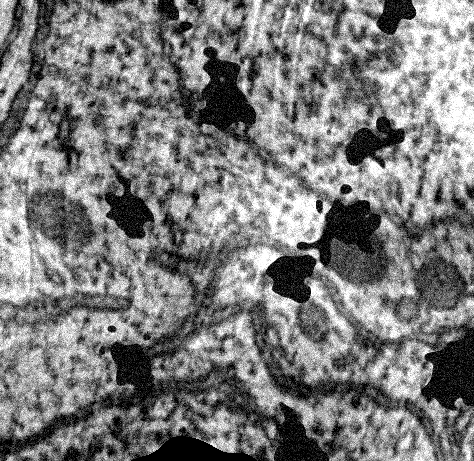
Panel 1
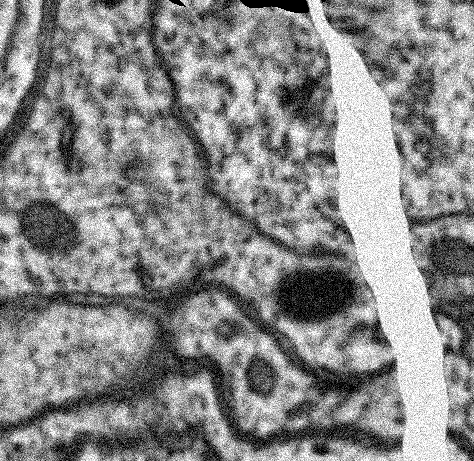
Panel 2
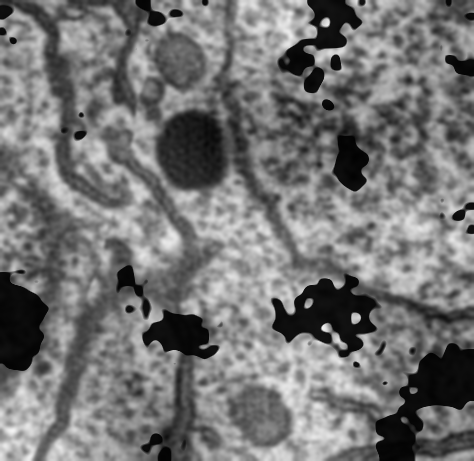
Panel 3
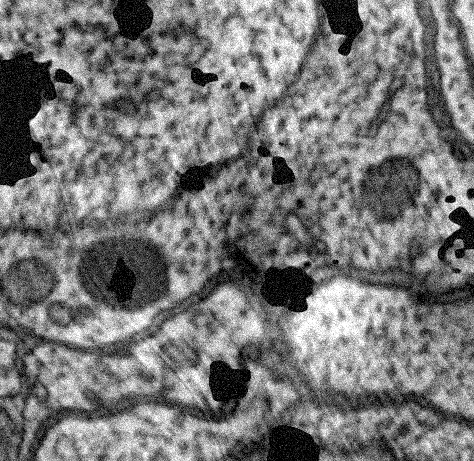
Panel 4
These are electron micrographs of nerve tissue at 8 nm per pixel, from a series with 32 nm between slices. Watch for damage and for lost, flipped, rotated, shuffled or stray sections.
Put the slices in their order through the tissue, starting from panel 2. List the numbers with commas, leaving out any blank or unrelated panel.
2, 1, 3, 4

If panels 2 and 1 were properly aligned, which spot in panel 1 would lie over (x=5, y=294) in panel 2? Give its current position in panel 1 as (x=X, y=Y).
(x=26, y=293)

